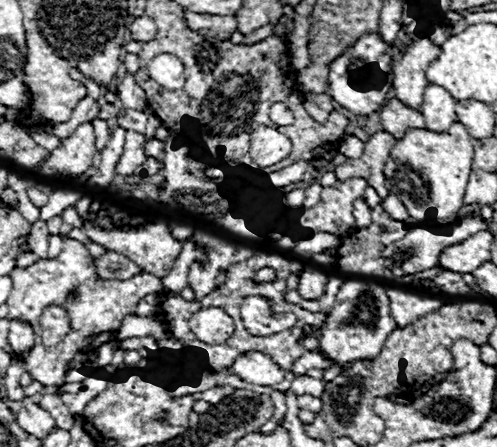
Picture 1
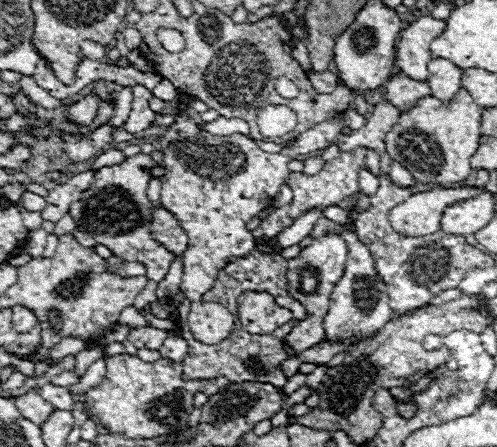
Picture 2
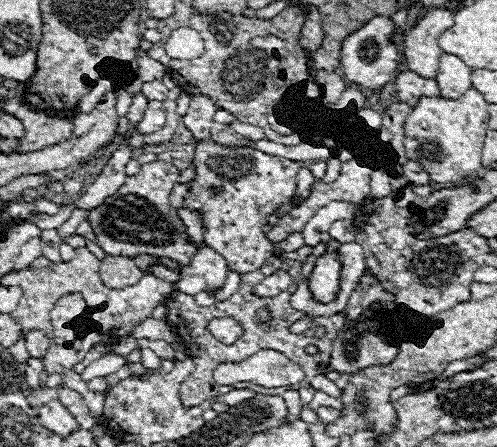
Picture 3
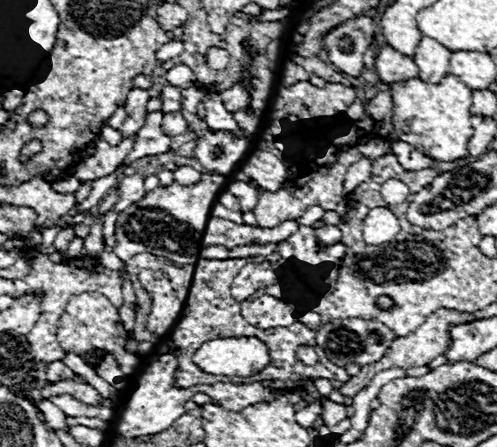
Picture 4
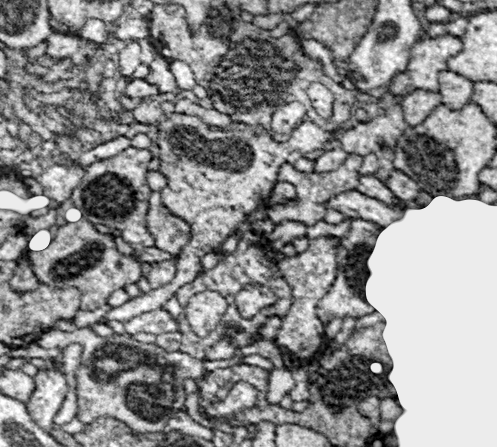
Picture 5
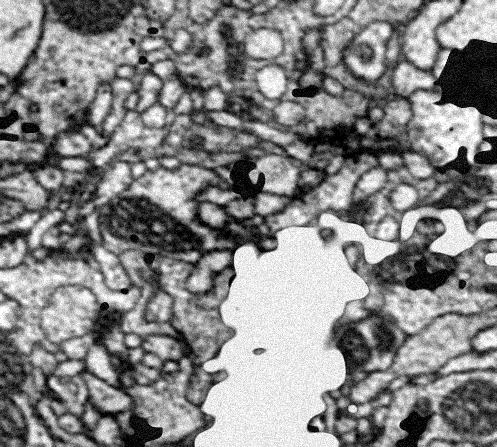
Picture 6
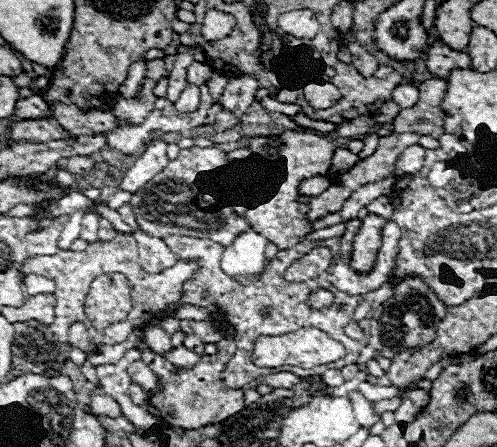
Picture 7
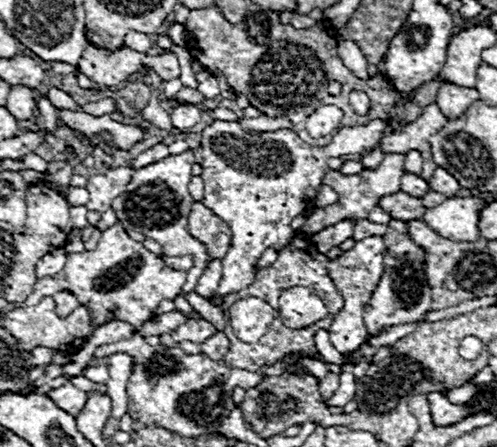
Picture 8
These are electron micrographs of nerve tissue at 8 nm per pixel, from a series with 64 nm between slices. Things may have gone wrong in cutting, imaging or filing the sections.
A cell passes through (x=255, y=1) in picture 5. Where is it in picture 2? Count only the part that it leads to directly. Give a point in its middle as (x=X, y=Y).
(x=228, y=1)

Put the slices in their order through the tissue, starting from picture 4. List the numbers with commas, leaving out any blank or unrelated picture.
4, 6, 7, 3, 1, 2, 8, 5

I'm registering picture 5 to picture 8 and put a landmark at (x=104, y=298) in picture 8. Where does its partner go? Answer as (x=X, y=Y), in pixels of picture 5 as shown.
(x=59, y=287)

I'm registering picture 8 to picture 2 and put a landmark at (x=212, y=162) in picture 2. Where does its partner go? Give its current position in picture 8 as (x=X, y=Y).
(x=257, y=159)

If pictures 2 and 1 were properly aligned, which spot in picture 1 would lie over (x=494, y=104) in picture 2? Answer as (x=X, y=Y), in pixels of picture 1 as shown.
(x=489, y=140)

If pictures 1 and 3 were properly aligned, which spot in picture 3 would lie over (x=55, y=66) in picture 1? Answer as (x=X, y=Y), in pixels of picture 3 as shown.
(x=71, y=43)

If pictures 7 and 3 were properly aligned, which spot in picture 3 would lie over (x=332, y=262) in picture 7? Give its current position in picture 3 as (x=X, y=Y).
(x=293, y=283)

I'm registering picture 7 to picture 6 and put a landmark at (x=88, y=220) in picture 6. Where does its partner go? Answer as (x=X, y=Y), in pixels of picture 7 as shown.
(x=125, y=204)

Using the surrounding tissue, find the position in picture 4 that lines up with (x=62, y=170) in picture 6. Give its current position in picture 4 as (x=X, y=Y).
(x=74, y=176)

